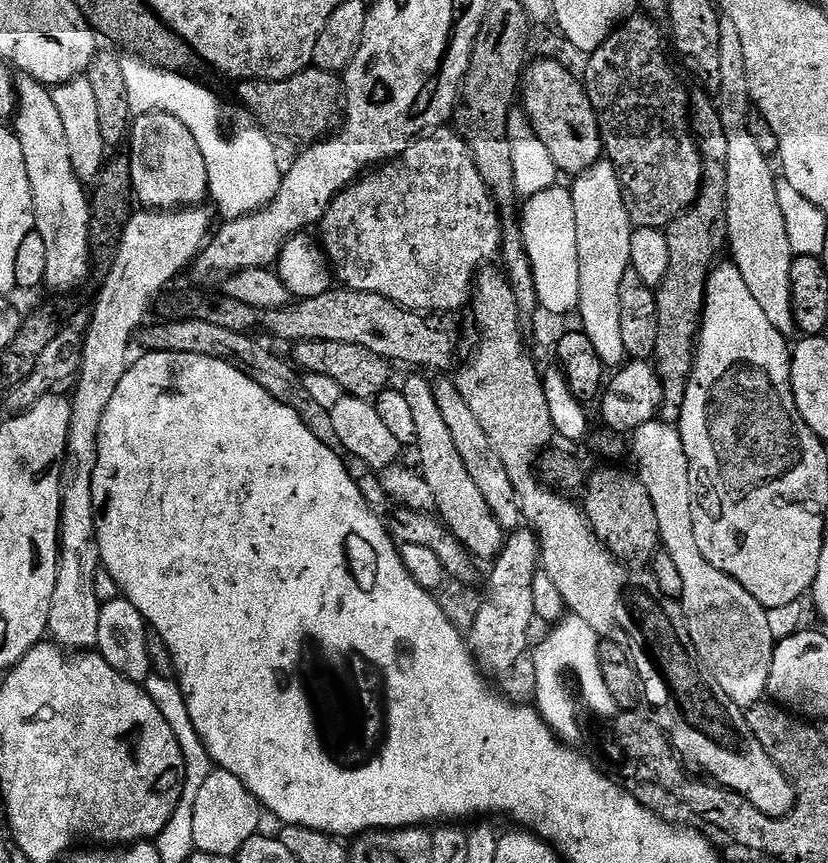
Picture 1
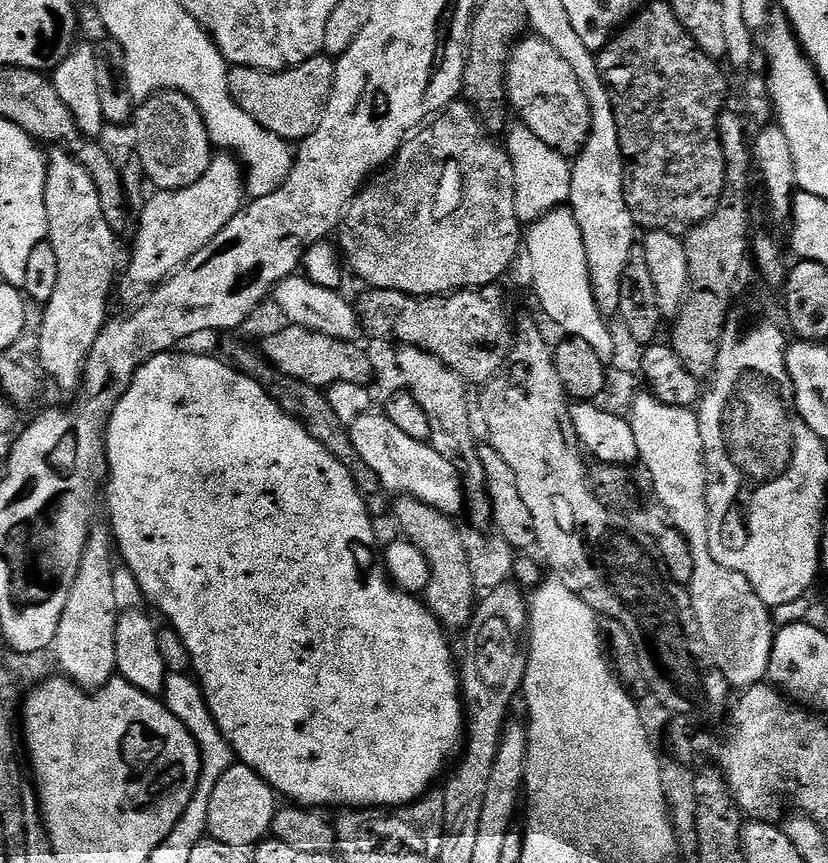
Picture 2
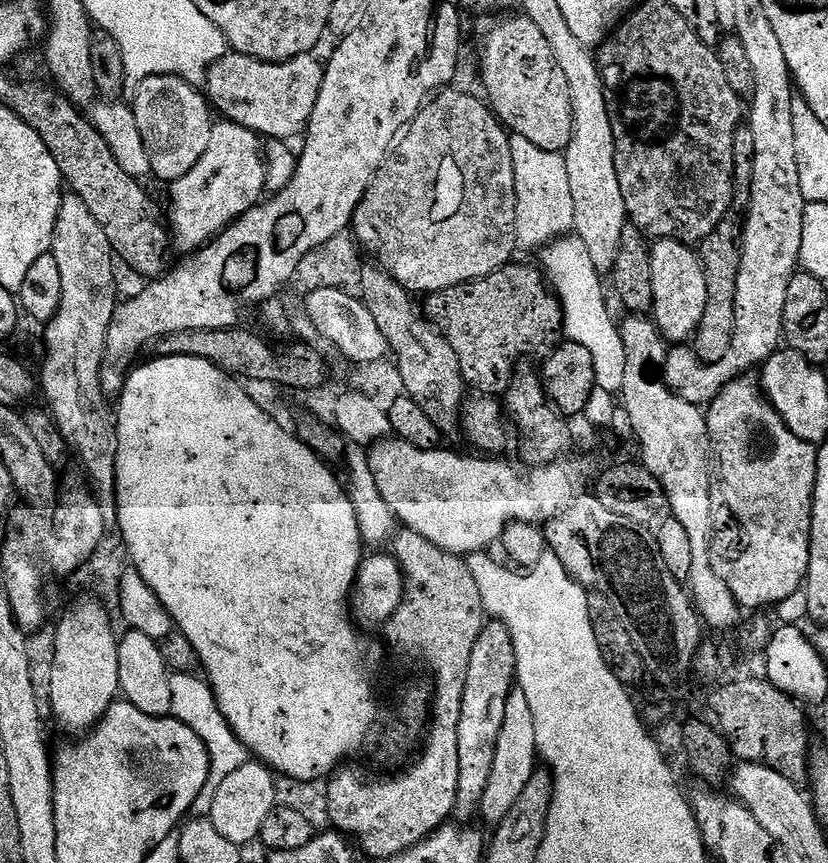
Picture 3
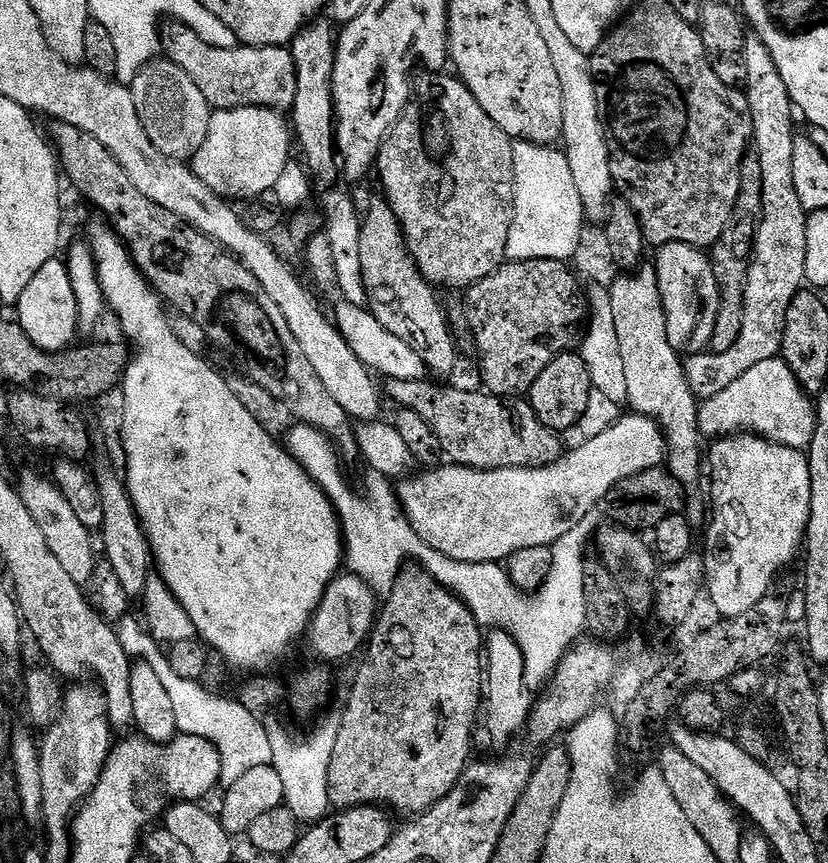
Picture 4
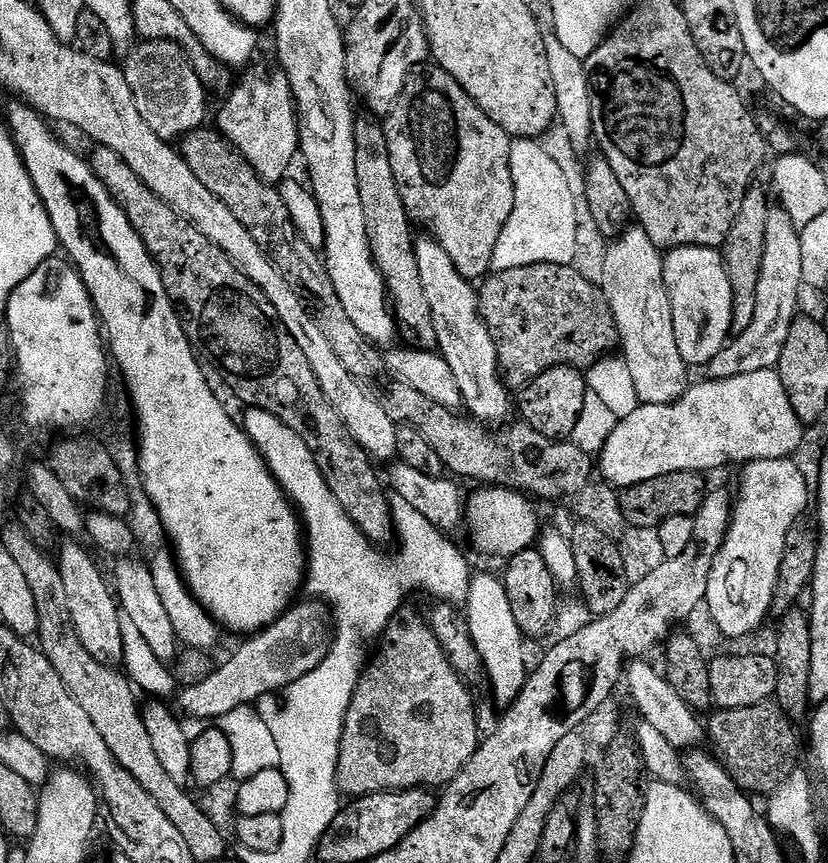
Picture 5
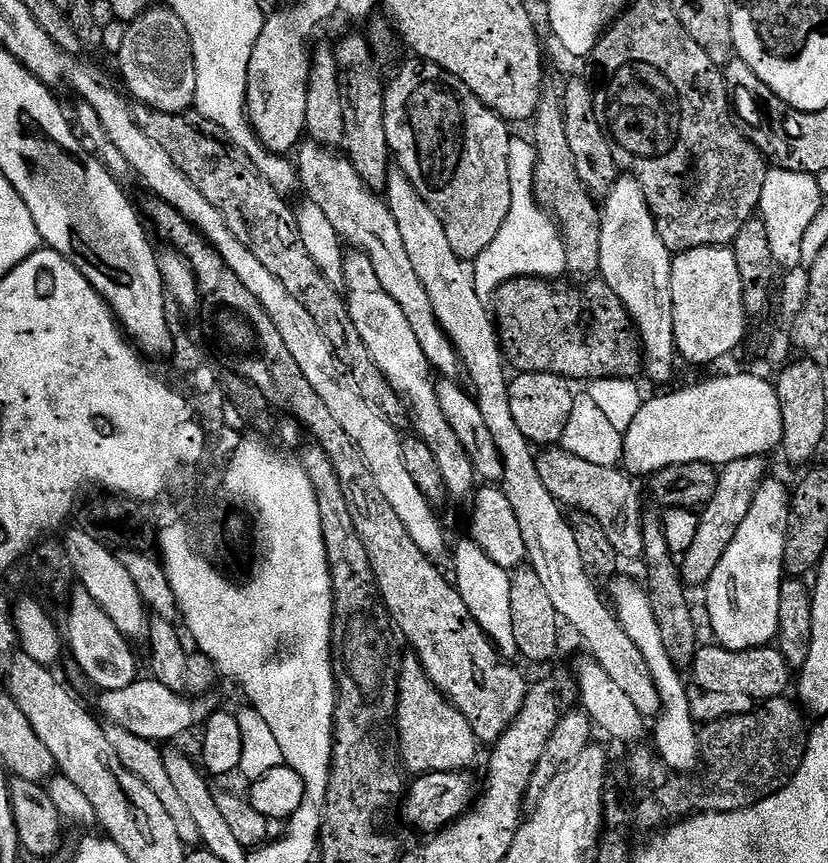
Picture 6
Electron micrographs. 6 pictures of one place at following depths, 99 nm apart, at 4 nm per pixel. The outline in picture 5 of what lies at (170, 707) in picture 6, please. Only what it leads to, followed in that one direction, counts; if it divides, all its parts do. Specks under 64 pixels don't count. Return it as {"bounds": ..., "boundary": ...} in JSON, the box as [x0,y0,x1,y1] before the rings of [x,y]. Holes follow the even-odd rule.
{"bounds":[178,600,330,719],"boundary":[[[305,600],[289,607],[274,623],[251,635],[209,678],[179,691],[178,702],[191,719],[219,719],[230,711],[253,705],[264,695],[279,692],[316,669],[330,651],[330,612],[320,600]]]}

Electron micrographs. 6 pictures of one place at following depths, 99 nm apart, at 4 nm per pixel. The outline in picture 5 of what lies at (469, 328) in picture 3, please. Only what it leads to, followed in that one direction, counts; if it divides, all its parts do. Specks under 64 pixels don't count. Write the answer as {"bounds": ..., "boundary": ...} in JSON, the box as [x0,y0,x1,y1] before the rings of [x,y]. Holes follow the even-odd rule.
{"bounds":[478,264,620,390],"boundary":[[[571,264],[493,271],[479,285],[478,295],[480,313],[498,350],[504,383],[512,390],[526,387],[538,374],[563,364],[587,370],[609,355],[620,339],[604,289],[582,278]]]}

